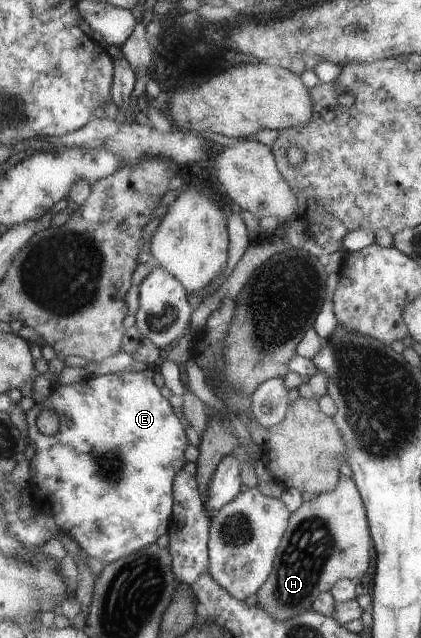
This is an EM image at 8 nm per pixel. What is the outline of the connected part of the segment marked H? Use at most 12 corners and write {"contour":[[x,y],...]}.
{"contour":[[355,478],[293,512],[258,606],[315,610],[374,562]]}

